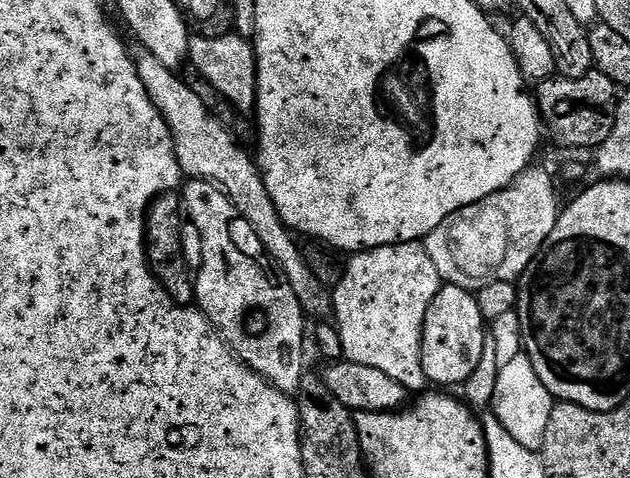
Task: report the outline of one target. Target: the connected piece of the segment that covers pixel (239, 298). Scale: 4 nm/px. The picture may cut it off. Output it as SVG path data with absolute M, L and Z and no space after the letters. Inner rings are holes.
M192 179L186 180L183 185L183 213L191 224L197 228L197 233L201 236L201 270L196 270L195 273L195 305L205 314L205 318L212 323L213 328L220 333L221 338L224 339L226 345L232 349L234 355L247 368L254 369L264 381L268 381L270 385L273 385L279 391L293 395L301 387L301 378L305 376L307 372L307 366L305 366L305 337L307 341L307 329L305 333L305 321L307 322L307 314L304 309L301 308L299 299L295 295L295 291L291 287L291 283L285 278L284 273L277 272L274 262L268 257L265 249L262 247L259 235L255 235L255 231L251 231L251 223L247 223L247 219L243 219L239 215L237 208L233 206L232 199L221 190L219 185L214 185L212 181L194 181ZM258 309L259 312L265 316L266 329L262 333L248 333L245 330L245 320L248 319L249 313L253 313Z

